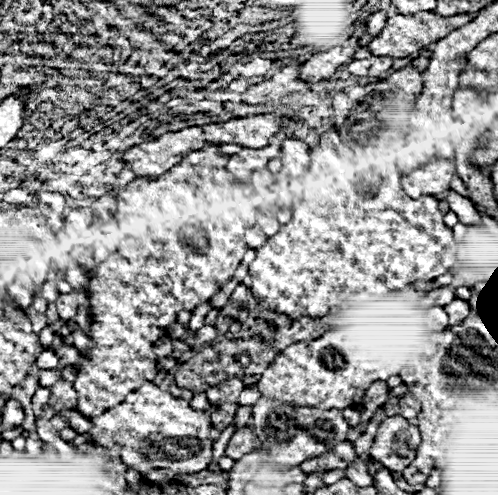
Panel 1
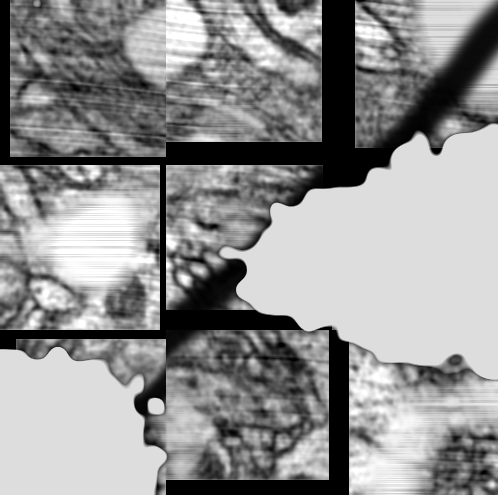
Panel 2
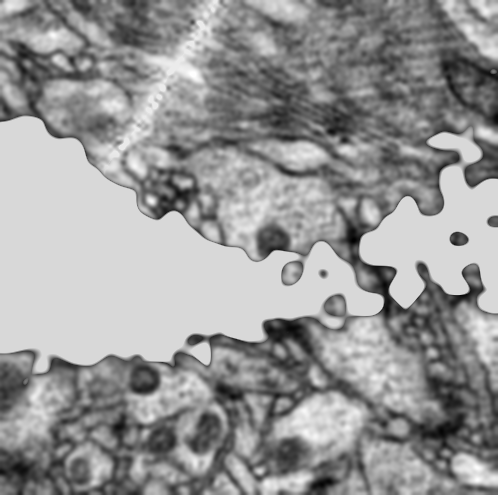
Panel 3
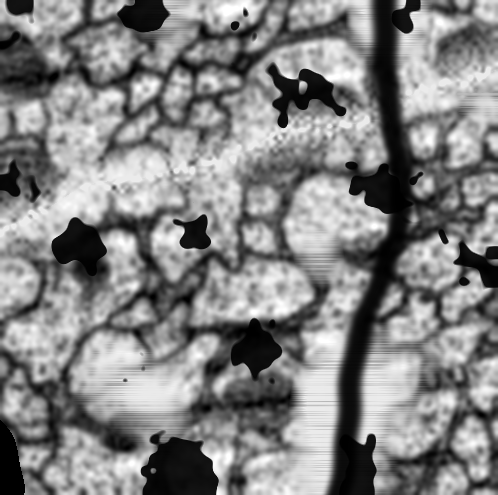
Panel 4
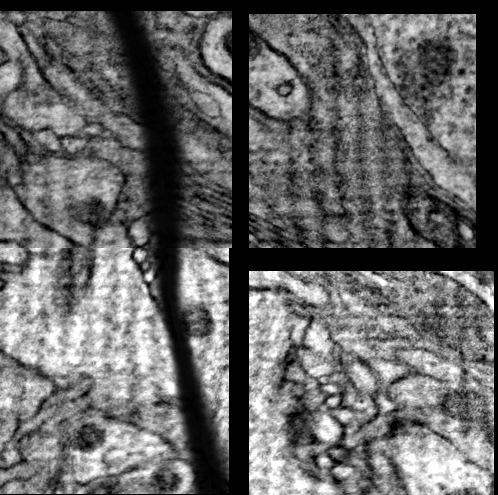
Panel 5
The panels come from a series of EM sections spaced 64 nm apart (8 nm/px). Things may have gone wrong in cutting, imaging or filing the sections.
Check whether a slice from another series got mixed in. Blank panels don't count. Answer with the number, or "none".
4

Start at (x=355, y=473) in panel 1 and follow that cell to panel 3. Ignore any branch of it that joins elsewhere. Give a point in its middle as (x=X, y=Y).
(x=137, y=466)

